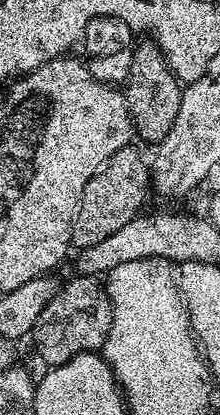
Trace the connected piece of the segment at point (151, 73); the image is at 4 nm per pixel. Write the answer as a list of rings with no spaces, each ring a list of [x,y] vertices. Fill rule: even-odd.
[[[141,41],[145,42],[132,47],[133,63],[129,78],[123,83],[123,93],[129,105],[129,114],[133,117],[136,137],[150,144],[156,144],[167,136],[167,132],[171,132],[171,124],[175,124],[183,86],[171,72],[156,42]]]

